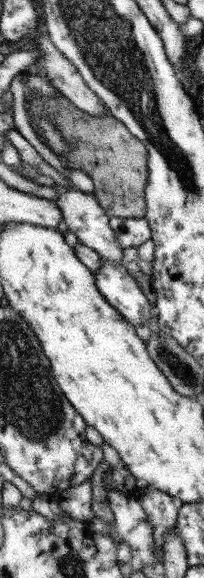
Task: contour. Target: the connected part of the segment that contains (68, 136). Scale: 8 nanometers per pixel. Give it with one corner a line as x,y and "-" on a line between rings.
39,96
32,97
29,100
28,111
29,121
32,117
40,117
40,115
48,115
54,113
54,124
62,136
68,143
72,150
63,155
57,155
61,163
65,163
66,168
80,169
86,172
87,176
94,182
94,196
104,206
105,211
109,217
124,217
124,218
140,218
147,215
146,202
146,187
149,183
149,166
148,166
148,149
147,146
135,135
132,131
114,115
105,114
104,116
96,116
90,114
88,111
79,109
69,98
58,98
51,96
48,100
42,100

